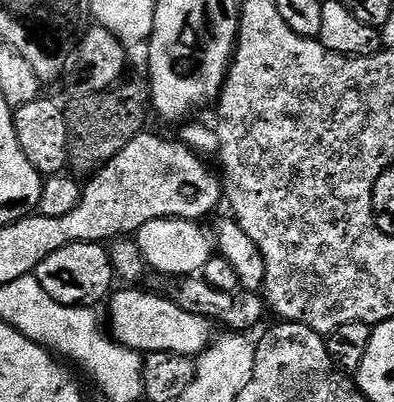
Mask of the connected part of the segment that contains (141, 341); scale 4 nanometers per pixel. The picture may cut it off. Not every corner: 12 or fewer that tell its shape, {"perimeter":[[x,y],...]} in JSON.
{"perimeter":[[168,297],[108,299],[111,334],[142,355],[197,356],[211,324]]}

